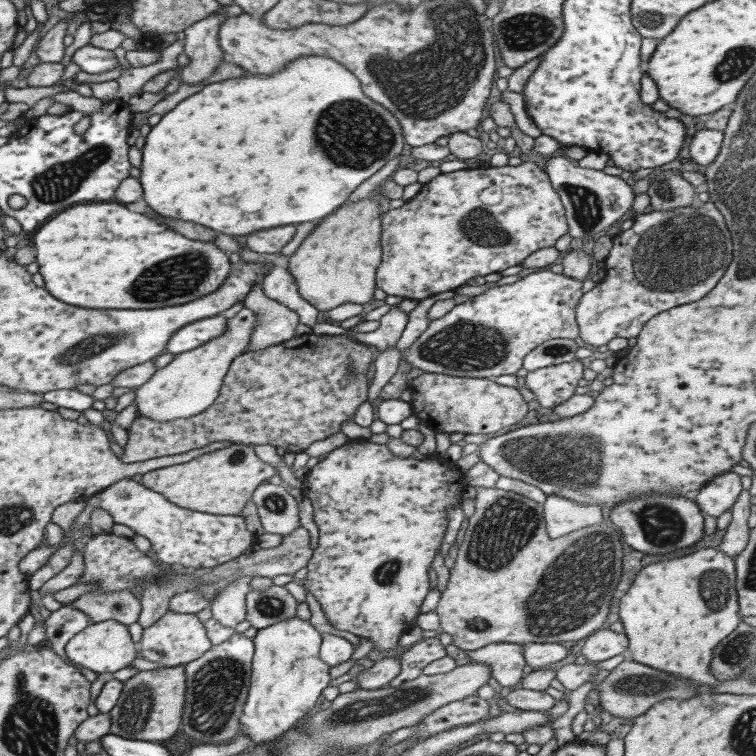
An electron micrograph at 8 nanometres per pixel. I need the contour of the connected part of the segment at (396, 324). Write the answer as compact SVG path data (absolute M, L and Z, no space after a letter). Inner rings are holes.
M397 304L379 318L379 326L375 330L366 333L346 330L343 337L351 337L365 345L375 346L378 351L388 349L399 339L405 326L407 314L396 307Z

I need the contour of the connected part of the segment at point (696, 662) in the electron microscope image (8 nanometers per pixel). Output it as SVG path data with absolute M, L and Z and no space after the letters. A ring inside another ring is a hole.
M718 548L699 549L687 556L674 554L661 557L659 561L652 561L640 568L631 586L619 600L616 615L627 637L626 648L631 652L632 660L649 668L679 676L680 679L690 680L693 684L709 684L707 693L715 693L711 687L717 686L720 681L709 672L713 648L741 621L734 584L734 560L721 553Z

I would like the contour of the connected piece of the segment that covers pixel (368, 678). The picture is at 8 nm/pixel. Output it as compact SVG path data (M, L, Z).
M384 657L379 661L364 663L360 672L355 674L358 689L368 691L387 686L390 680L400 674L400 660Z

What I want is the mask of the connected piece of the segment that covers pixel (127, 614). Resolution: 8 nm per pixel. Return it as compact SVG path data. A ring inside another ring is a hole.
M97 587L64 606L83 612L93 624L116 620L127 627L139 616L139 599L129 590L100 590Z

